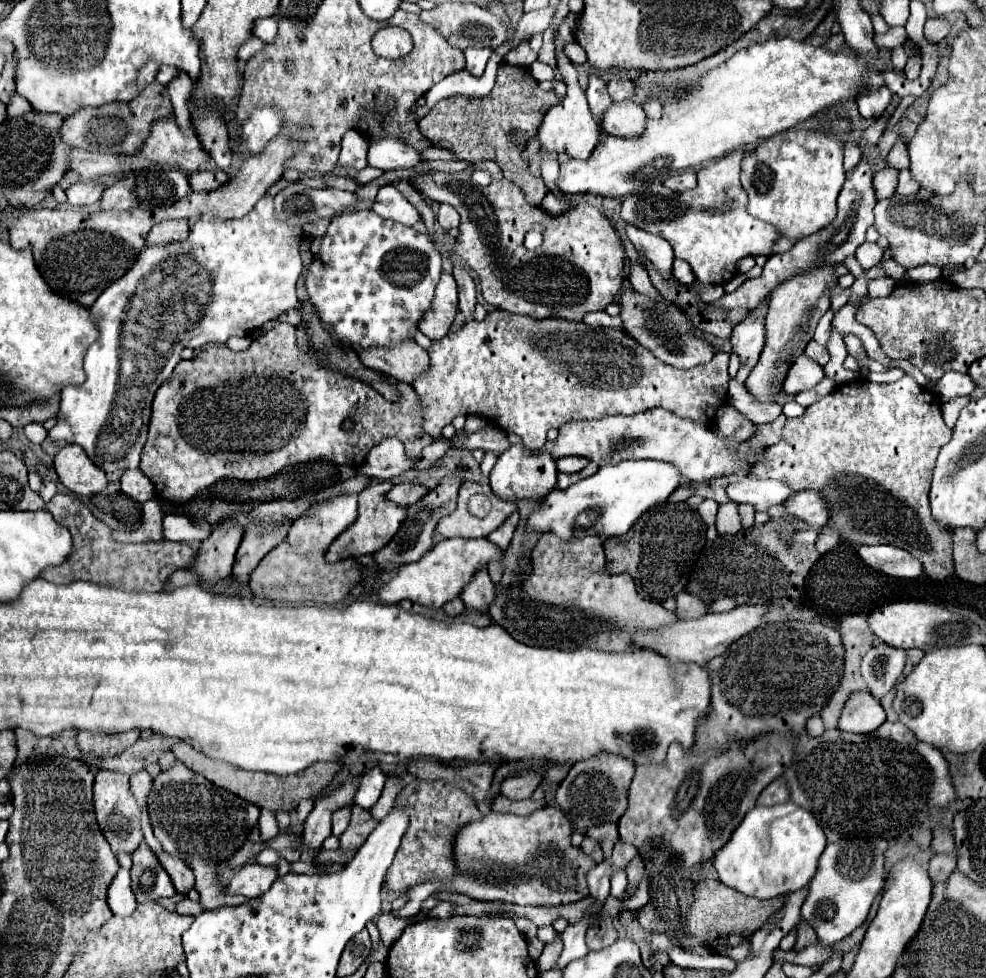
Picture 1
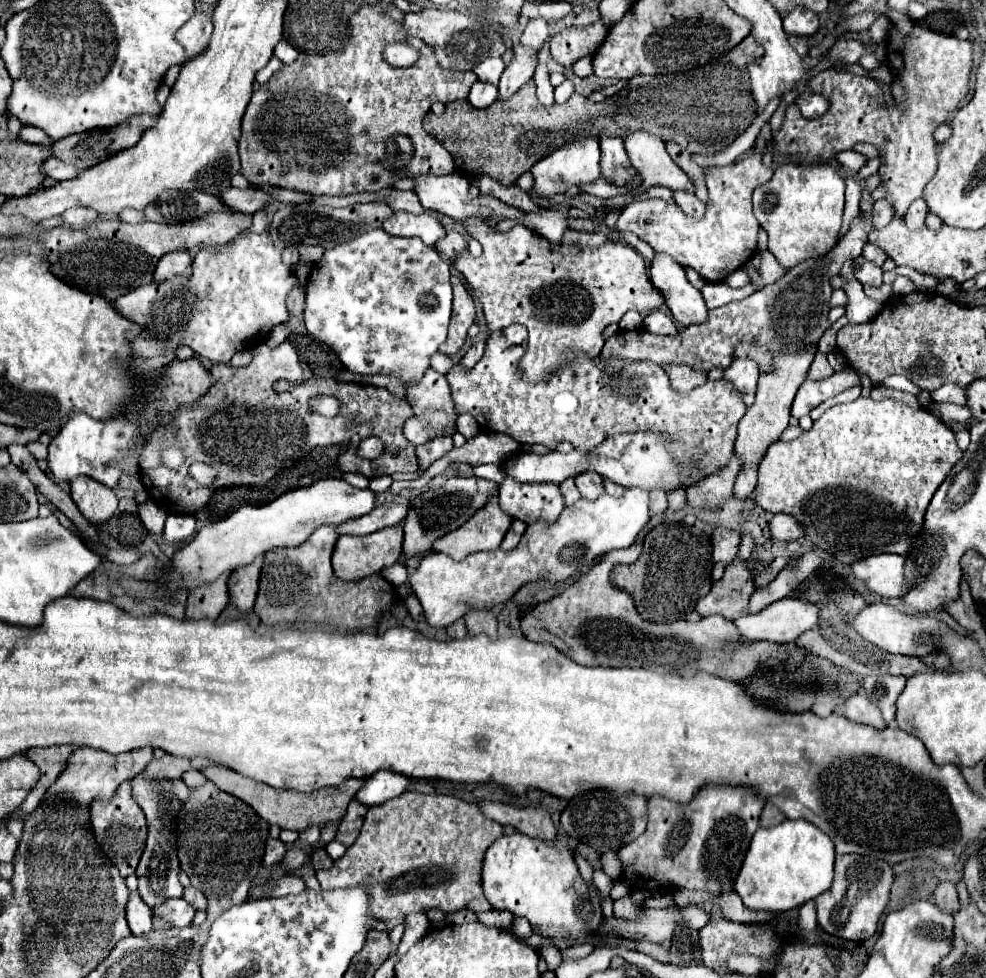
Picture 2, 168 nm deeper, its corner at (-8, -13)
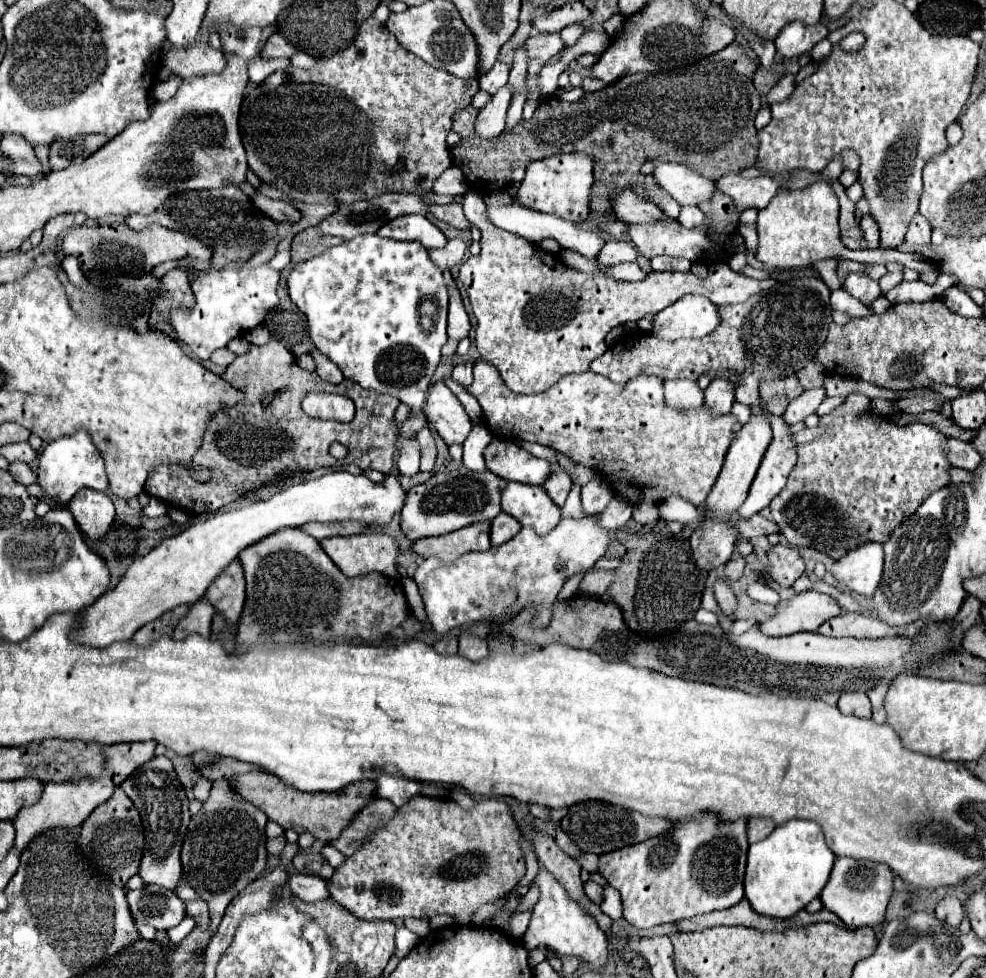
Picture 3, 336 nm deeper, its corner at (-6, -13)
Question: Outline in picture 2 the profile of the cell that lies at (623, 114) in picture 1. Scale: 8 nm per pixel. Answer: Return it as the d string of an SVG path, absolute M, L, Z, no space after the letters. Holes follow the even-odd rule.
M636 131L624 139L624 149L628 153L630 163L644 175L644 183L638 189L629 192L630 194L639 194L640 191L646 191L656 185L668 187L672 191L678 189L694 191L692 181L672 161L668 151L664 149L664 143L658 137L646 131Z

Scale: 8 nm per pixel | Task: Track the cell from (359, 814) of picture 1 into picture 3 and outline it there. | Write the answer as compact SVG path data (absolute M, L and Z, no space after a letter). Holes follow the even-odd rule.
M418 795L400 807L380 831L366 839L362 849L334 871L328 889L332 899L360 919L432 919L436 915L450 915L458 925L468 925L480 905L508 895L524 877L526 861L520 839L522 833L504 799L482 799L474 809L466 811L450 799Z

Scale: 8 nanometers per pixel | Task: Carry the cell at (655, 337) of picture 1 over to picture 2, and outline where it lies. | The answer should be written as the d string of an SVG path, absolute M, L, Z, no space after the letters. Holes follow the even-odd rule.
M668 363L668 365L664 365L664 371L668 373L672 387L678 389L678 391L690 391L690 389L704 385L708 381L708 375L704 371L696 371L690 365L684 365L684 363L682 365Z

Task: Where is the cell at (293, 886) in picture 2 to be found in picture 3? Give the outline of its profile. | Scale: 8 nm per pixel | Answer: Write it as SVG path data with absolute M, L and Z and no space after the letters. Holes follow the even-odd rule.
M296 873L288 879L288 885L292 887L292 893L296 897L300 897L302 901L320 901L320 899L328 899L328 887L326 887L326 879L316 877L316 875L302 875Z

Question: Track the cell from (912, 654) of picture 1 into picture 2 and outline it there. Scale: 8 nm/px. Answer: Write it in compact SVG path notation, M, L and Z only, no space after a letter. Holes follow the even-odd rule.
M942 653L928 655L928 657L922 657L921 660L924 664L934 667L936 670L947 670L950 667L948 657L946 657L946 655L942 655Z

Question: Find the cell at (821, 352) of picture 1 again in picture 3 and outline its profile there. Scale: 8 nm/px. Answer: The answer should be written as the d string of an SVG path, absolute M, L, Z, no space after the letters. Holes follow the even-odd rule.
M810 363L804 369L800 369L796 373L796 377L798 377L798 381L800 381L800 385L804 389L822 387L822 383L824 383L824 369L820 365L816 365L816 363Z

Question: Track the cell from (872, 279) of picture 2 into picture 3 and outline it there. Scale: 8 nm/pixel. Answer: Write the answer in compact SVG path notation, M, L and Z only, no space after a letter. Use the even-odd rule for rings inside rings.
M854 273L846 275L846 279L842 283L842 289L846 293L850 293L852 297L856 297L866 307L870 307L872 301L882 295L882 291L878 287L878 281L874 281L870 277L860 277L860 275L854 275Z

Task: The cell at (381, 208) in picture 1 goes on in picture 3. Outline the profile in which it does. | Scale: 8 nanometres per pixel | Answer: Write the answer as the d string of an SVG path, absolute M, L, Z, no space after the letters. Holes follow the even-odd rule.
M402 215L388 221L380 231L380 237L396 239L396 241L420 241L428 251L440 249L446 245L444 233L430 223L424 215Z

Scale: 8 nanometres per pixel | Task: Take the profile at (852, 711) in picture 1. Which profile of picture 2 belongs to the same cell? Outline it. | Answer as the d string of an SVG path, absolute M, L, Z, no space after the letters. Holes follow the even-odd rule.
M852 695L842 707L842 715L860 725L870 725L880 731L886 729L886 721L882 719L880 709L866 695Z

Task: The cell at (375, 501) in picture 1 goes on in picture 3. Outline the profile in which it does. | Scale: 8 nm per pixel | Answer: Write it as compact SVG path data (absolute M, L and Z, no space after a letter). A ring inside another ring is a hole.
M360 533L350 537L328 537L320 541L322 549L328 553L328 557L340 567L340 571L348 577L360 577L370 571L384 573L388 577L400 577L396 571L396 557L398 557L398 545L396 541L386 533Z

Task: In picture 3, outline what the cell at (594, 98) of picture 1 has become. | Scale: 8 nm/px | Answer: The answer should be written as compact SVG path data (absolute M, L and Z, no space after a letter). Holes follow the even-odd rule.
M630 189L622 191L616 197L614 213L624 223L656 223L656 221L668 221L670 219L654 203L640 201L640 197L636 197Z

